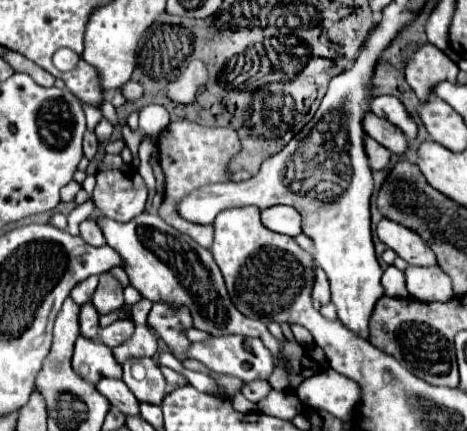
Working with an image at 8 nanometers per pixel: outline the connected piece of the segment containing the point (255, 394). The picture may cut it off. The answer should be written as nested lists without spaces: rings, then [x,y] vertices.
[[[254,380],[254,382],[246,382],[240,392],[242,392],[250,402],[256,404],[256,402],[260,402],[260,400],[270,392],[270,386],[268,386],[268,382]]]

